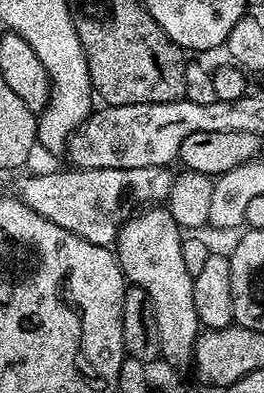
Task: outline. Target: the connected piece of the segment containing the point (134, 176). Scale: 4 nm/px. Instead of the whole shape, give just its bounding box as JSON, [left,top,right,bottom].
[17,166,175,247]

